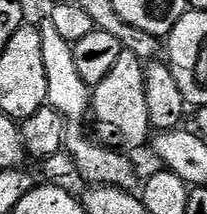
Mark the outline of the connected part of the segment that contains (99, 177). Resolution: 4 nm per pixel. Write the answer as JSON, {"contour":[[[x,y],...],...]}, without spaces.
{"contour":[[[46,21],[41,24],[42,32],[40,33],[40,42],[44,45],[44,74],[48,76],[48,97],[47,104],[58,110],[59,113],[66,119],[66,141],[64,144],[65,154],[69,155],[74,162],[74,168],[77,169],[79,176],[84,180],[87,179],[87,184],[97,185],[99,187],[120,187],[123,189],[133,188],[134,183],[134,163],[129,154],[116,151],[109,145],[103,145],[101,142],[93,143],[86,136],[86,131],[78,122],[82,118],[89,116],[92,111],[92,89],[84,81],[84,77],[80,77],[80,73],[76,69],[76,57],[74,56],[74,44],[64,41],[64,36],[56,30],[56,25],[52,25]]]}

